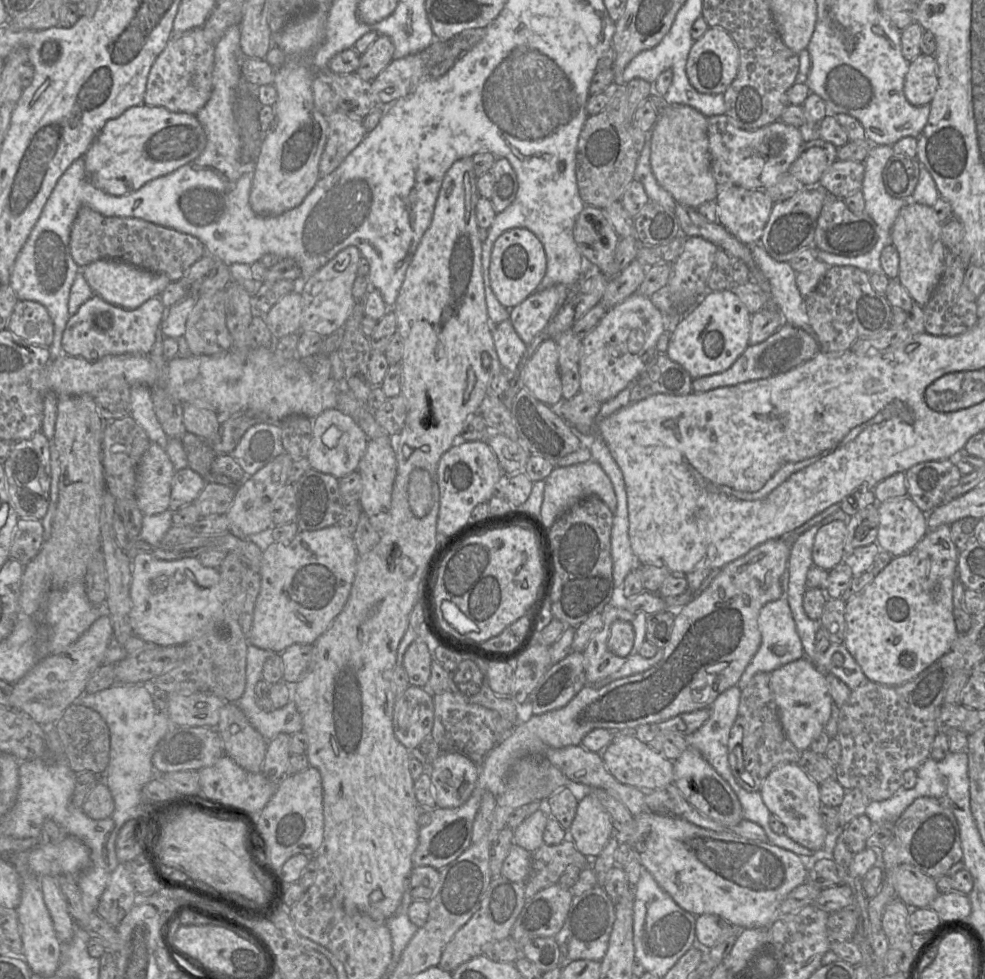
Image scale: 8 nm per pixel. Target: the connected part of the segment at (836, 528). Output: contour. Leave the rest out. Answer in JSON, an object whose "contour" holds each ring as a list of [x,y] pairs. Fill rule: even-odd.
{"contour":[[[833,521],[821,527],[815,535],[812,548],[814,566],[829,571],[843,562],[846,534],[844,521]]]}

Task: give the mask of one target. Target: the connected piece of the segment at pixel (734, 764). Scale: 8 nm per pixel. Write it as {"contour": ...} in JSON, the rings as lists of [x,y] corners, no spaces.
{"contour":[[[770,673],[754,675],[741,690],[738,714],[730,730],[728,763],[737,783],[746,791],[759,791],[765,778],[782,764],[797,764],[802,751],[788,739],[769,688]]]}

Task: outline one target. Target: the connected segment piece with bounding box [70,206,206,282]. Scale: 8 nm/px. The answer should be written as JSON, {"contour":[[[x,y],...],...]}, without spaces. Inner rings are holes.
{"contour":[[[82,206],[70,232],[71,256],[82,269],[90,263],[111,259],[137,268],[165,274],[171,282],[179,281],[189,268],[206,254],[196,237],[133,217],[106,217]]]}

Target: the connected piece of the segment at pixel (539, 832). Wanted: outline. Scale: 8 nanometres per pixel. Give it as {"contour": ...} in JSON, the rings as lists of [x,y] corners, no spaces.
{"contour":[[[546,808],[535,811],[513,830],[513,843],[534,853],[544,844],[543,833],[549,816]]]}

